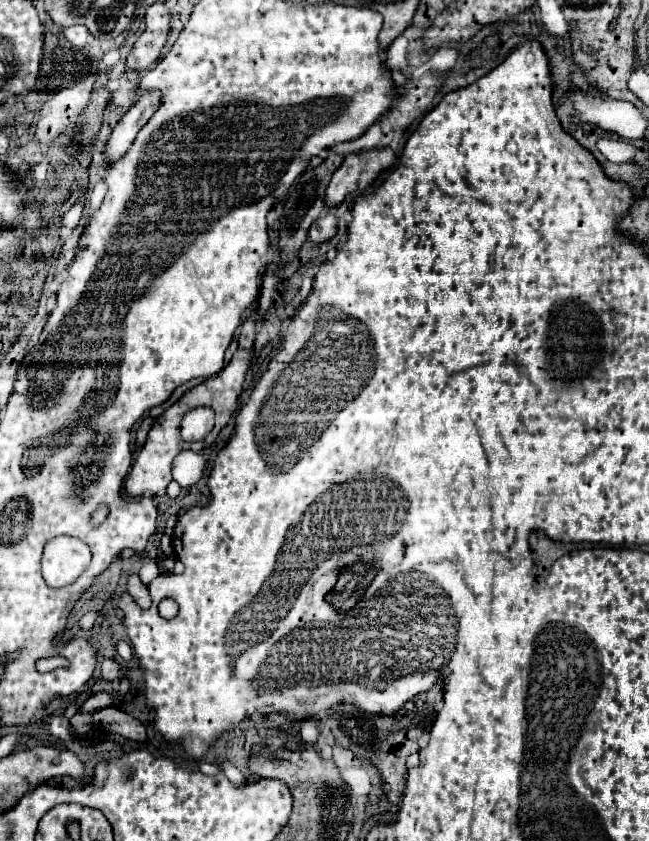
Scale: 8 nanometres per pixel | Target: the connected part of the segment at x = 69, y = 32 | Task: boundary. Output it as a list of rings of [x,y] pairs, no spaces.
[[[72,26],[72,28],[66,28],[64,34],[66,34],[66,38],[68,38],[74,46],[82,48],[82,46],[86,44],[86,38],[88,38],[90,32],[88,32],[84,26]]]

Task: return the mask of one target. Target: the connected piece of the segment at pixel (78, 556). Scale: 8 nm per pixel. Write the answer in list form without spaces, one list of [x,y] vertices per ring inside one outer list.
[[[58,536],[44,548],[42,576],[52,588],[72,584],[72,580],[78,578],[90,564],[91,558],[90,548],[82,540]]]

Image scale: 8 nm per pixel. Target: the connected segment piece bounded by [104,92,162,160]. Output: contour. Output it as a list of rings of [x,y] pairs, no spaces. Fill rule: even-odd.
[[[158,92],[142,94],[142,98],[138,98],[136,104],[124,114],[124,118],[118,122],[118,126],[110,134],[106,150],[104,150],[104,154],[110,160],[118,160],[118,158],[122,158],[126,154],[126,150],[132,146],[136,134],[152,118],[154,110],[158,110],[160,98],[162,98],[162,94],[158,94]]]

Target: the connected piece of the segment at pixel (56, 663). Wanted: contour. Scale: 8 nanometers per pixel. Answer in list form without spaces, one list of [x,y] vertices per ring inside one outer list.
[[[60,656],[42,658],[42,660],[36,662],[36,670],[38,672],[50,672],[50,670],[56,670],[56,668],[62,668],[62,666],[68,666],[68,660],[66,658],[60,658]]]

